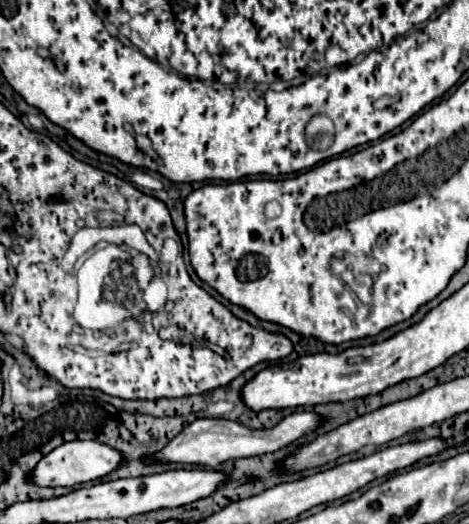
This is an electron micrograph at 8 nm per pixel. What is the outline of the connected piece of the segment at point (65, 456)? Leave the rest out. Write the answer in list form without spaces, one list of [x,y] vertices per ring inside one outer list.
[[[71,441],[71,443],[63,443],[61,447],[53,449],[49,455],[45,455],[39,461],[39,465],[35,467],[31,479],[33,479],[33,483],[37,483],[41,487],[73,487],[79,483],[101,479],[101,477],[117,471],[123,463],[125,463],[125,459],[123,459],[121,451],[117,451],[105,443]]]

